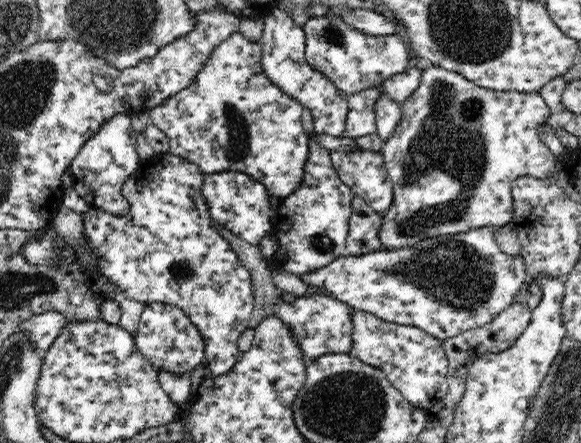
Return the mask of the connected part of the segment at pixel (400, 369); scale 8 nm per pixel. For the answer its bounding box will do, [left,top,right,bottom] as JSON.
[349,310,449,411]

